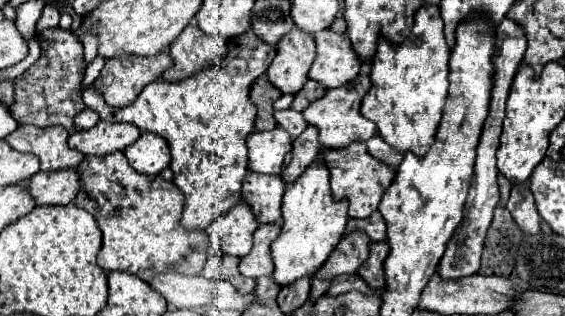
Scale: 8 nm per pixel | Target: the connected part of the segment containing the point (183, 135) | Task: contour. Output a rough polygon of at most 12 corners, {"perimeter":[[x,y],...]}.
{"perimeter":[[242,37],[228,65],[86,109],[166,139],[182,227],[240,201],[250,85],[276,49]]}

